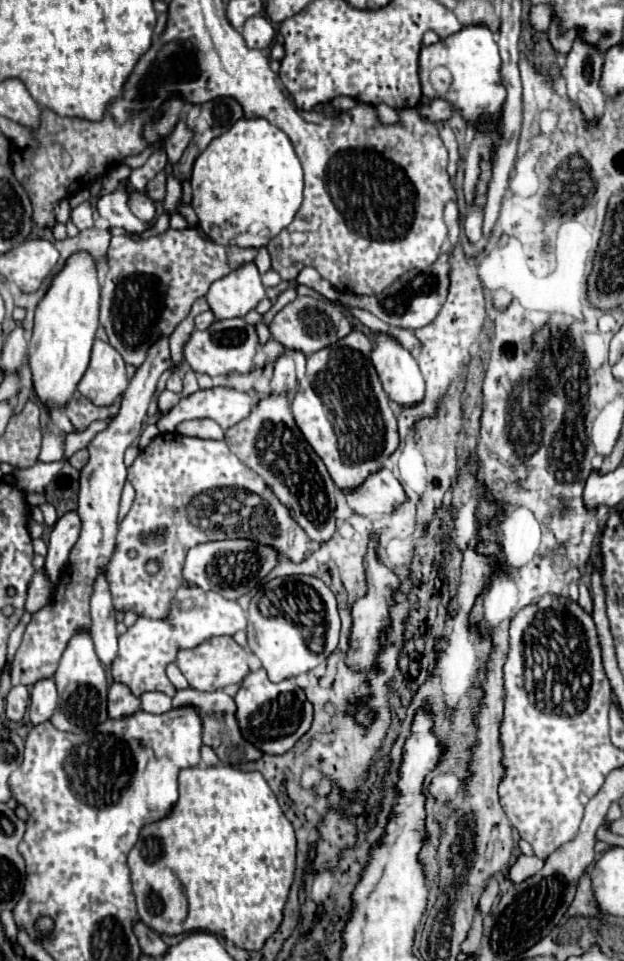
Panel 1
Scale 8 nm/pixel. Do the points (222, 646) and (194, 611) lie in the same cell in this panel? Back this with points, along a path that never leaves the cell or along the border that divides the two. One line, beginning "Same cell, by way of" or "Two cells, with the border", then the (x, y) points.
Two cells, with the border (178, 654), (184, 650), (193, 650), (195, 647), (200, 647), (212, 638), (222, 637), (223, 635), (233, 636)

